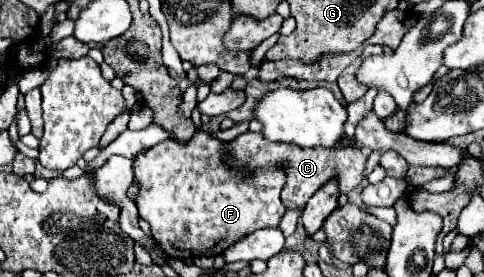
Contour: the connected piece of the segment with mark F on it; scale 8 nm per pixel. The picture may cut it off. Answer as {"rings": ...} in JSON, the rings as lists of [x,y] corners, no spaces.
{"rings":[[[199,130],[189,142],[177,142],[169,138],[145,152],[139,152],[133,158],[135,182],[139,184],[139,192],[135,198],[139,216],[149,222],[153,240],[169,258],[187,260],[195,256],[217,256],[255,230],[279,226],[287,210],[281,200],[281,190],[285,186],[285,166],[257,168],[251,172],[237,170],[233,162],[235,160],[229,154],[227,144],[205,130]]]}

